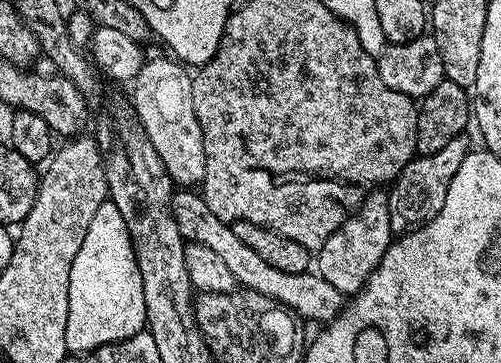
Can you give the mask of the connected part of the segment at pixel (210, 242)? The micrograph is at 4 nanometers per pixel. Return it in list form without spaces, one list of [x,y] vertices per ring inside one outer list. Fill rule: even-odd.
[[[175,191],[171,195],[171,210],[177,219],[177,227],[181,231],[184,242],[204,245],[211,251],[217,251],[225,262],[225,267],[235,276],[236,282],[246,289],[252,289],[261,295],[272,297],[285,308],[291,309],[304,322],[319,321],[326,323],[333,320],[343,309],[345,304],[344,294],[333,287],[325,278],[320,277],[318,272],[286,273],[277,271],[277,267],[269,267],[257,251],[253,251],[247,244],[237,239],[234,228],[228,222],[217,219],[213,211],[204,203],[202,196],[195,191]]]

